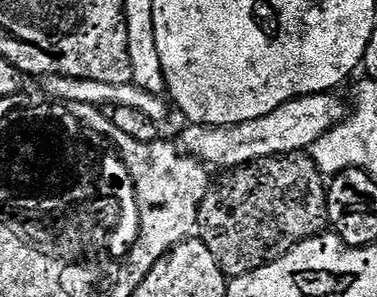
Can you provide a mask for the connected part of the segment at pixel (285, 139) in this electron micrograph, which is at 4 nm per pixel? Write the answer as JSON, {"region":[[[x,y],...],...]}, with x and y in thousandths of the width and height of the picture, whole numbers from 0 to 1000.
{"region":[[[889,313],[812,320],[775,333],[716,384],[666,401],[663,411],[607,418],[599,428],[496,421],[499,431],[480,444],[467,485],[485,522],[517,542],[525,535],[578,559],[584,572],[613,572],[695,529],[798,515],[894,424],[915,391],[918,367]]]}

